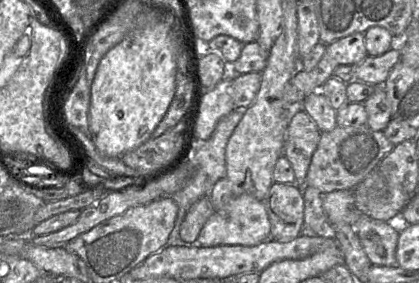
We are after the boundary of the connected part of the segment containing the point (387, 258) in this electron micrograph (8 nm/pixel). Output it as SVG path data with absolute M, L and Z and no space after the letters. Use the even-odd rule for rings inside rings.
M359 217L353 225L362 247L374 266L398 266L396 248L399 232L389 222Z

